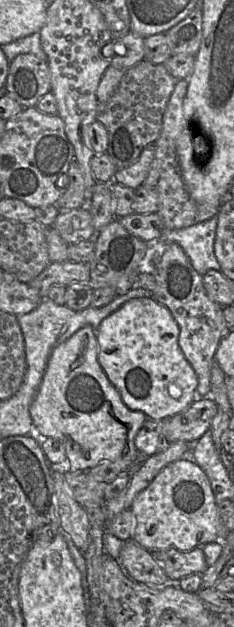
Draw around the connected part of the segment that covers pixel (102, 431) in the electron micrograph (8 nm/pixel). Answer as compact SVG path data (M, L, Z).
M90 325L80 328L53 349L41 385L30 406L30 415L40 434L56 438L64 444L72 472L89 471L102 461L138 462L141 457L135 446L135 437L148 417L142 411L127 407L100 366L96 330Z

